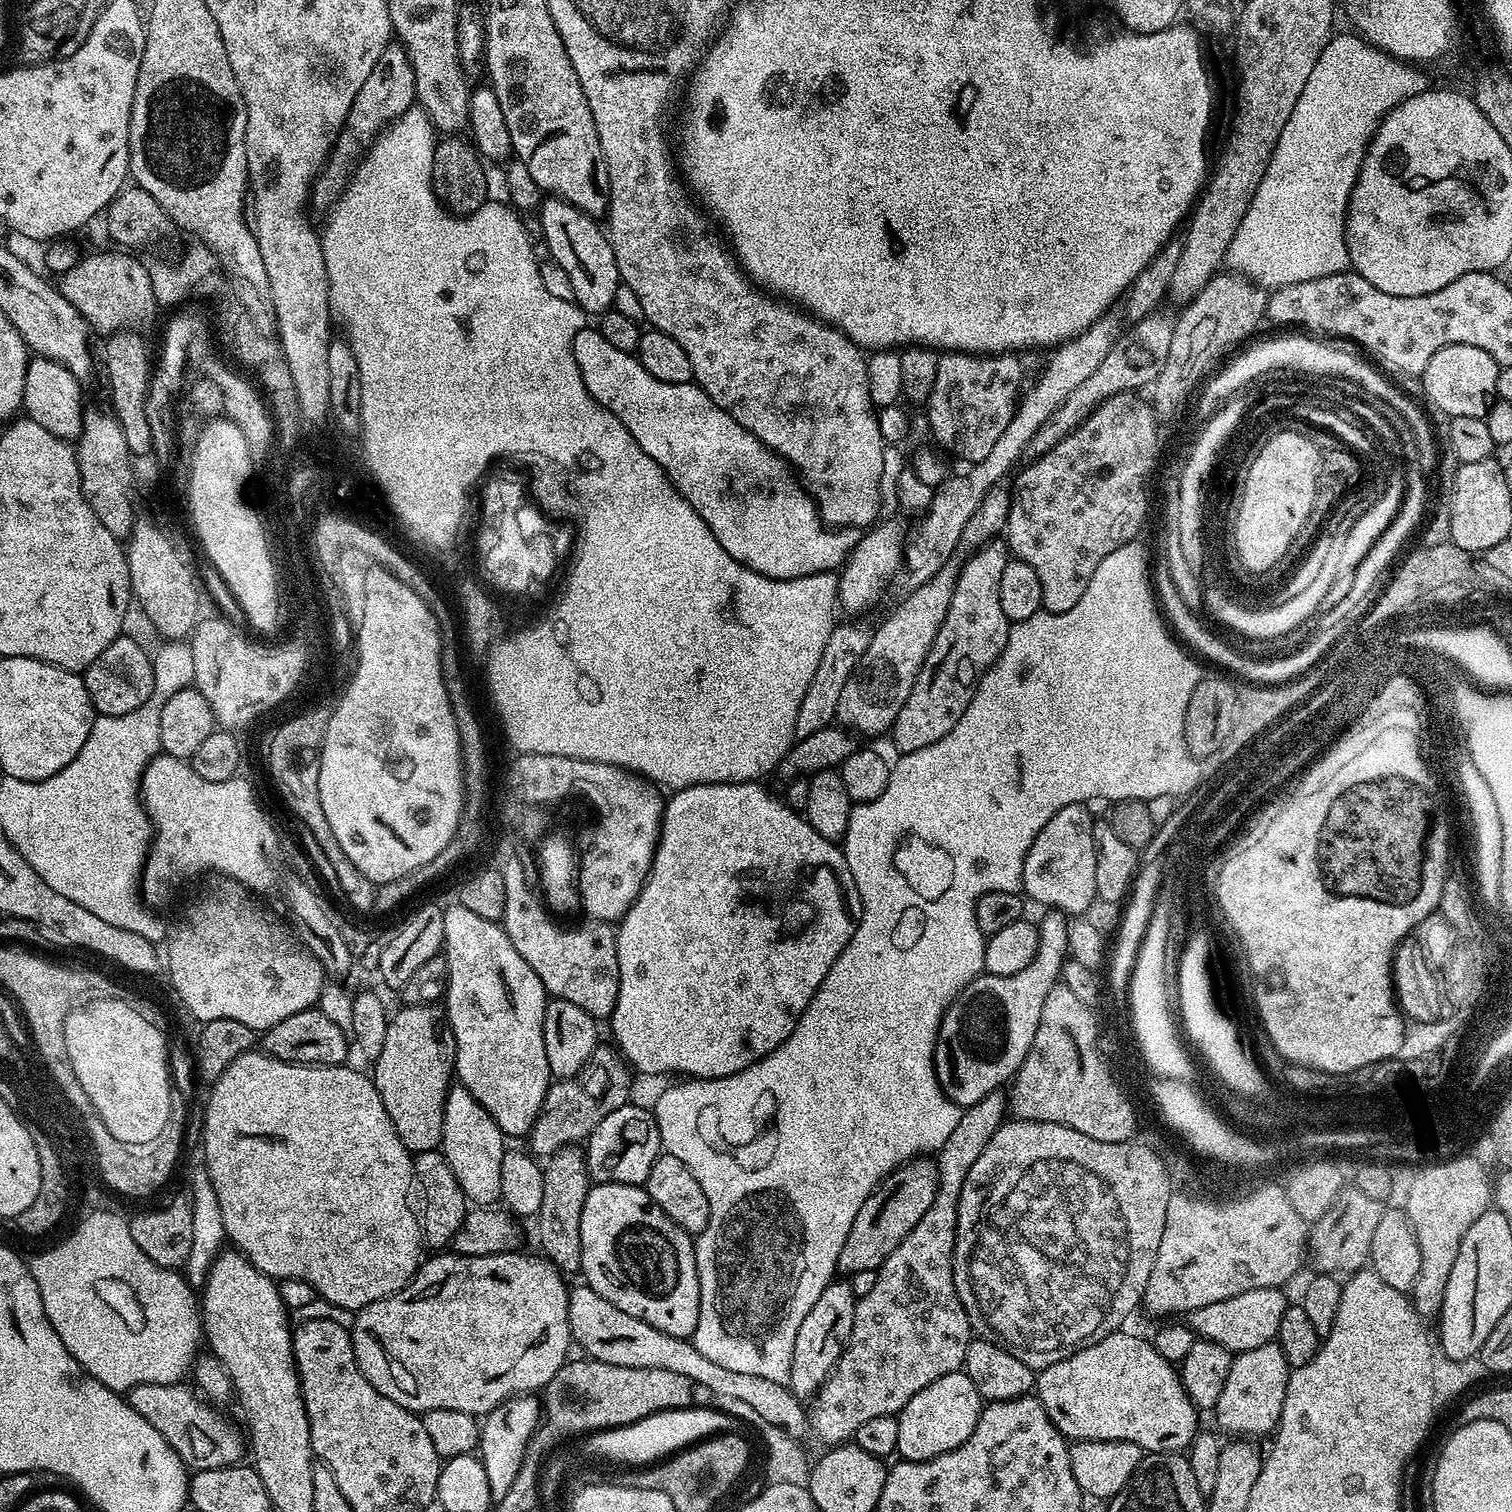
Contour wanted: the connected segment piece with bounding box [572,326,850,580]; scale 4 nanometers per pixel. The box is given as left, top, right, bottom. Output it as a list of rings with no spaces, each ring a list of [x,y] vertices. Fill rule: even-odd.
[[[585,326],[574,336],[572,349],[586,390],[590,390],[603,408],[609,408],[618,422],[630,430],[634,442],[658,462],[676,491],[695,510],[698,518],[710,526],[714,538],[722,542],[722,550],[726,550],[730,558],[737,560],[743,568],[775,580],[817,576],[819,572],[839,569],[847,561],[850,540],[844,537],[847,535],[826,527],[815,502],[788,461],[734,422],[734,418],[719,408],[699,386],[695,383],[658,382],[658,378],[647,372],[633,353],[616,349],[592,326]]]

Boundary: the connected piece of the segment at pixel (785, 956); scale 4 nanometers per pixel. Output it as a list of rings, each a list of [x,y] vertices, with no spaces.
[[[754,780],[737,784],[699,784],[675,789],[667,797],[660,824],[660,843],[656,845],[648,881],[614,932],[618,954],[618,1002],[610,1017],[612,1036],[620,1055],[637,1073],[664,1076],[667,1072],[685,1072],[683,1075],[688,1078],[713,1080],[738,1074],[757,1064],[792,1037],[800,1016],[810,1006],[814,994],[860,925],[864,903],[860,900],[858,886],[854,886],[854,874],[850,874],[843,847],[837,841],[822,838],[822,834],[810,826],[807,816],[781,797],[780,801],[774,793],[767,792],[764,786]]]

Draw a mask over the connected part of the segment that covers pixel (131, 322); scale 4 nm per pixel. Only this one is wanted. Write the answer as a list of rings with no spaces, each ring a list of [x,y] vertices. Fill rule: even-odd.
[[[124,250],[98,252],[94,256],[77,259],[70,271],[59,277],[60,293],[84,316],[84,321],[93,333],[111,334],[132,330],[152,311],[158,308],[155,290],[152,289],[152,272],[144,269],[132,255]]]

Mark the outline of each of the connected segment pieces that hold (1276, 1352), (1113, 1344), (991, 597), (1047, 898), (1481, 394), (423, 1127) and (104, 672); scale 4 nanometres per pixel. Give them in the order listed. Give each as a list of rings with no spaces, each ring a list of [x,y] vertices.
[[[1275,1342],[1235,1353],[1230,1374],[1226,1374],[1226,1386],[1222,1386],[1222,1395],[1218,1397],[1214,1409],[1215,1427],[1221,1433],[1229,1432],[1232,1438],[1257,1438],[1267,1432],[1268,1435],[1275,1433],[1286,1398],[1289,1371],[1286,1354],[1282,1354]]]
[[[1128,1330],[1110,1333],[1094,1346],[1079,1348],[1071,1358],[1062,1362],[1045,1363],[1039,1369],[1034,1385],[1035,1395],[1042,1402],[1050,1422],[1064,1436],[1065,1440],[1121,1440],[1137,1444],[1145,1453],[1183,1453],[1196,1437],[1198,1409],[1186,1394],[1180,1380],[1177,1365],[1171,1364],[1147,1339],[1131,1336]]]
[[[989,542],[963,561],[949,613],[938,630],[910,696],[890,729],[897,753],[922,750],[950,734],[966,714],[966,706],[976,693],[976,685],[988,673],[1008,645],[1010,621],[1002,614],[998,580],[1006,570],[1010,553],[1003,543]]]
[[[1071,804],[1058,810],[1035,838],[1023,863],[1025,895],[1044,905],[1044,908],[1061,911],[1068,916],[1085,915],[1082,913],[1097,899],[1094,886],[1097,870],[1093,840],[1095,821],[1086,809],[1084,804]]]
[[[1442,346],[1442,350],[1438,350],[1438,354],[1430,358],[1430,362],[1426,362],[1426,370],[1422,377],[1424,392],[1428,395],[1429,402],[1437,408],[1437,413],[1445,417],[1485,417],[1494,403],[1500,369],[1494,358],[1490,358],[1490,354],[1486,354],[1486,350],[1478,346]]]
[[[403,1005],[402,1010],[389,1017],[387,1024],[386,1036],[384,1036],[384,1046],[382,1052],[374,1062],[374,1068],[377,1068],[376,1076],[374,1075],[374,1083],[378,1094],[382,1098],[382,1106],[386,1106],[386,1114],[390,1114],[390,1122],[394,1122],[394,1130],[398,1130],[398,1138],[402,1138],[402,1146],[406,1146],[409,1152],[419,1154],[422,1152],[435,1152],[444,1143],[442,1138],[442,1130],[444,1129],[444,1103],[448,1097],[448,1089],[454,1080],[456,1046],[455,1041],[443,1036],[439,1032],[440,1024],[442,1028],[442,1016],[436,1012],[433,1005]]]
[[[120,635],[83,673],[84,685],[92,699],[93,709],[102,716],[121,716],[138,710],[154,690],[154,670],[149,649],[140,645],[133,638]]]

